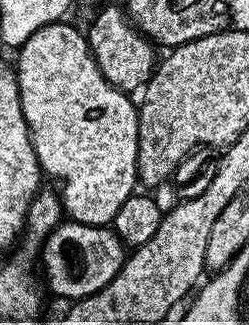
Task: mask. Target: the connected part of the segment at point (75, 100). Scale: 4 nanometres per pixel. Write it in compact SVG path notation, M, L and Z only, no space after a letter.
M59 20L50 22L44 28L32 32L28 40L17 51L18 62L16 61L16 73L18 76L18 87L20 88L20 104L24 112L24 120L30 129L30 139L34 145L34 151L38 157L38 162L42 166L43 175L47 179L54 181L53 189L56 191L63 211L73 221L83 222L89 226L109 227L113 223L116 212L120 212L120 204L128 200L131 194L135 193L136 183L138 182L138 106L129 93L125 90L118 90L102 75L96 60L90 55L90 44L86 41L86 35L80 29L69 26L69 21Z

